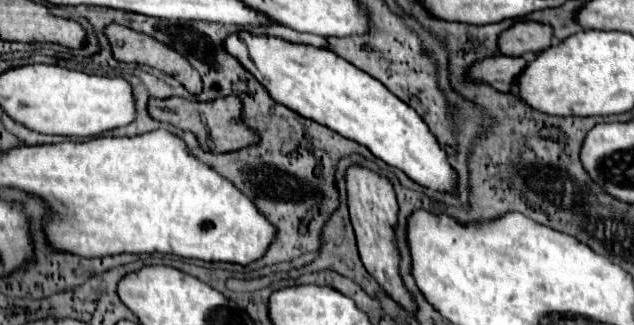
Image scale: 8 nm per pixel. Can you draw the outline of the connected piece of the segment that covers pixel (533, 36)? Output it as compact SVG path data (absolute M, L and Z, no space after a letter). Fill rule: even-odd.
M523 20L501 34L499 50L505 56L523 56L525 52L537 54L547 50L551 46L551 40L553 40L551 24Z

